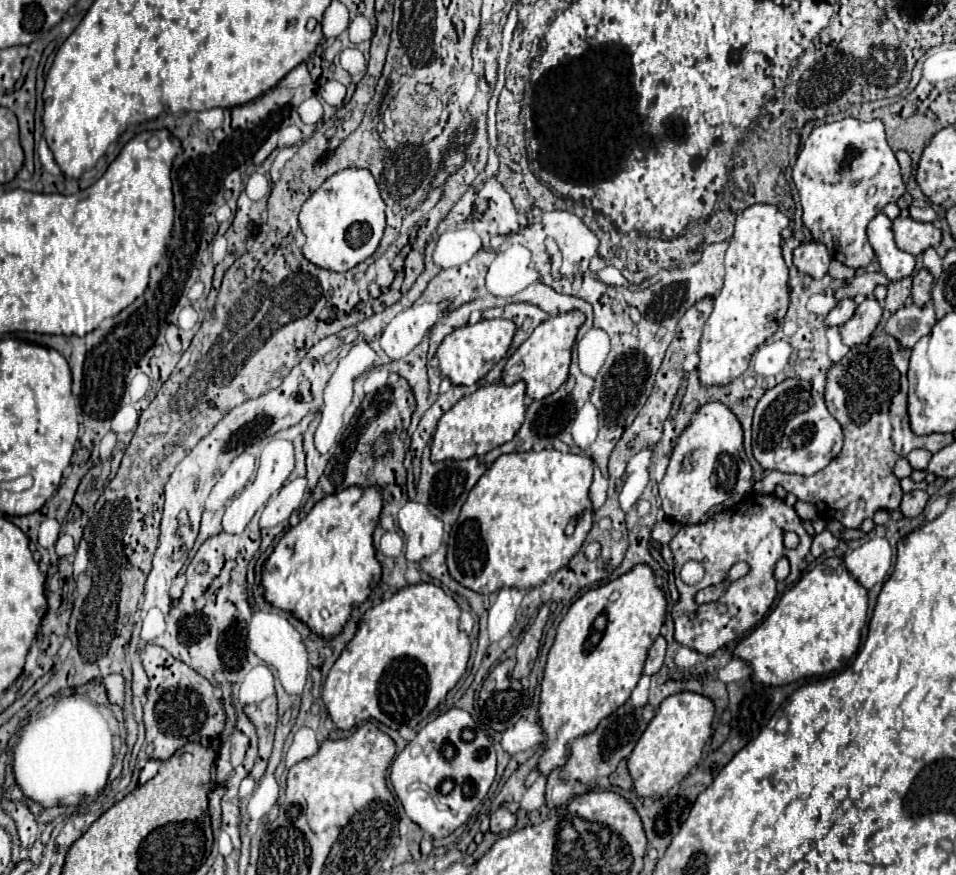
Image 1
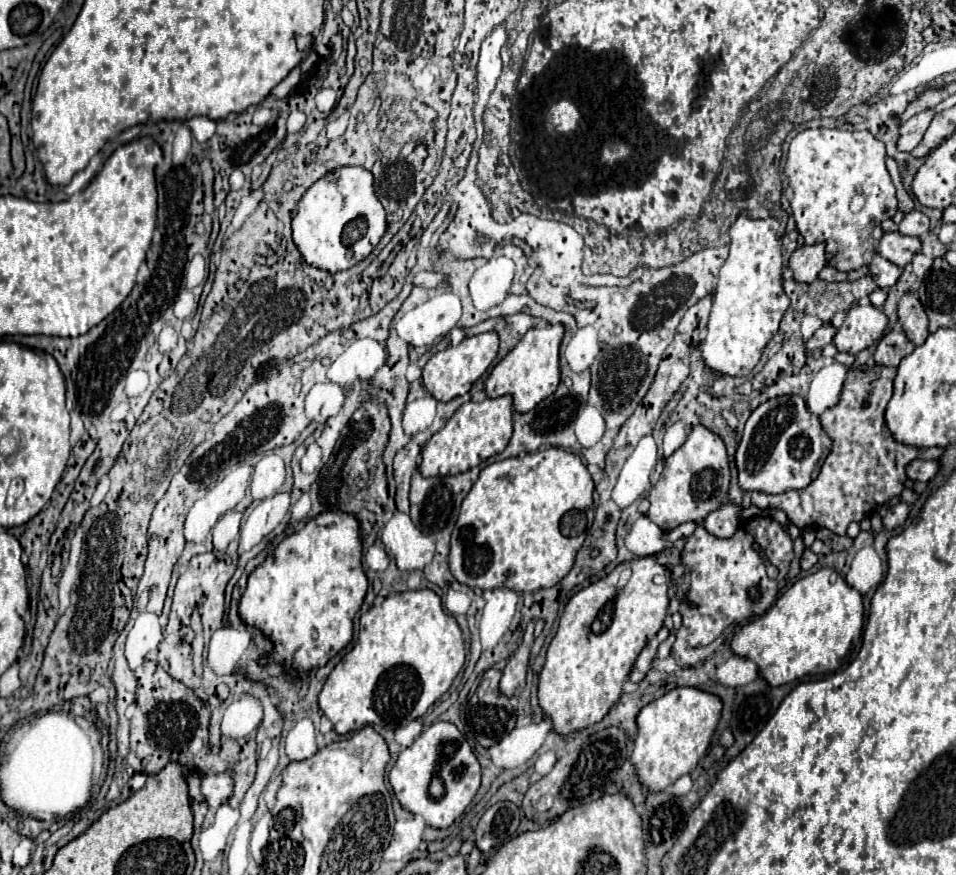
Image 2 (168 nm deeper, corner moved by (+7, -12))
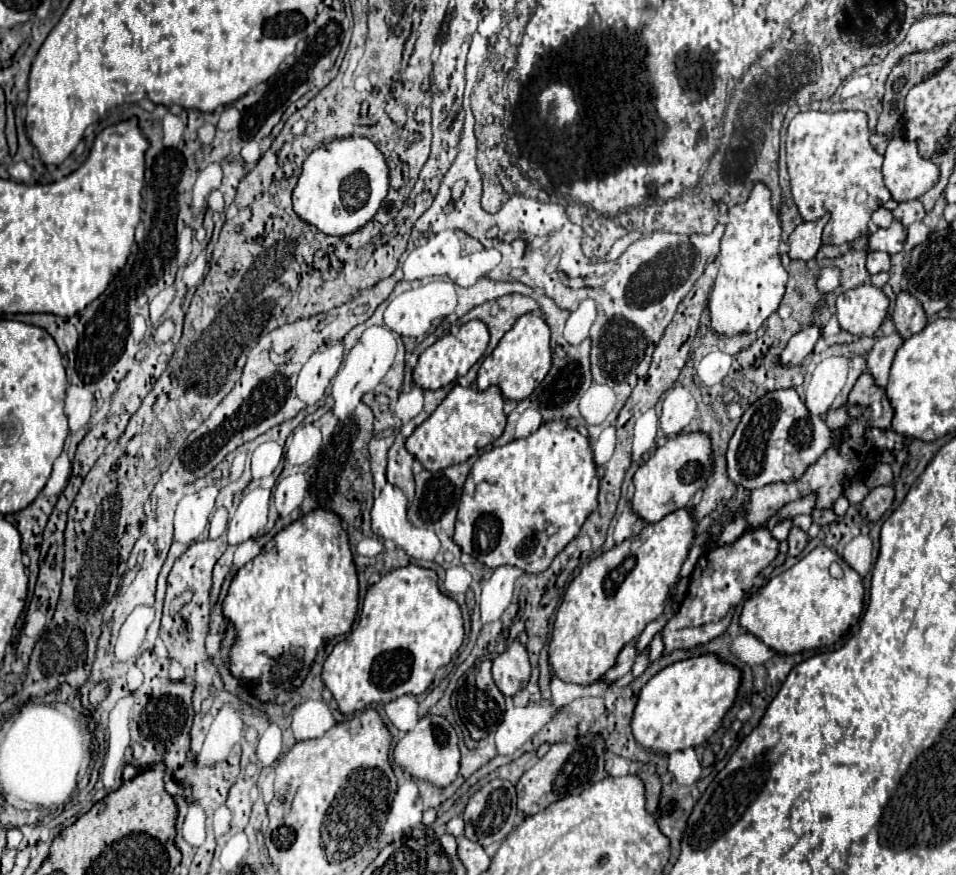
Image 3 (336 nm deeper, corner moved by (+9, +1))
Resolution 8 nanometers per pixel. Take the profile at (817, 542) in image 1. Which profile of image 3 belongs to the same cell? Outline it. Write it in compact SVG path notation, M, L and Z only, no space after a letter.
M791 527L789 537L787 537L787 543L789 543L787 555L797 557L805 549L805 545L807 545L807 533L803 533L799 527Z

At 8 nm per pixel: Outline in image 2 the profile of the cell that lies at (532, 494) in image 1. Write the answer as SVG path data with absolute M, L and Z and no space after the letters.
M561 448L485 466L465 496L451 536L449 570L471 590L549 588L561 582L593 522L593 478L579 456Z

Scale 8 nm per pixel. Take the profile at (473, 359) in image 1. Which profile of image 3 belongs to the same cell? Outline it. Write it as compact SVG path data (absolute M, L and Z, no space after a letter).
M469 321L469 323L461 325L457 335L455 335L455 331L447 333L445 337L437 339L431 347L427 347L419 355L419 361L413 369L413 383L421 389L431 389L431 391L453 383L455 379L463 377L483 357L487 343L489 343L489 333L487 333L487 325L483 325L483 321Z

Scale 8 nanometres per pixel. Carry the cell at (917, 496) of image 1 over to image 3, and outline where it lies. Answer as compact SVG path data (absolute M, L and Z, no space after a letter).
M881 485L869 491L869 495L861 501L859 513L865 523L875 523L883 517L883 513L891 507L895 499L895 491L891 485Z

